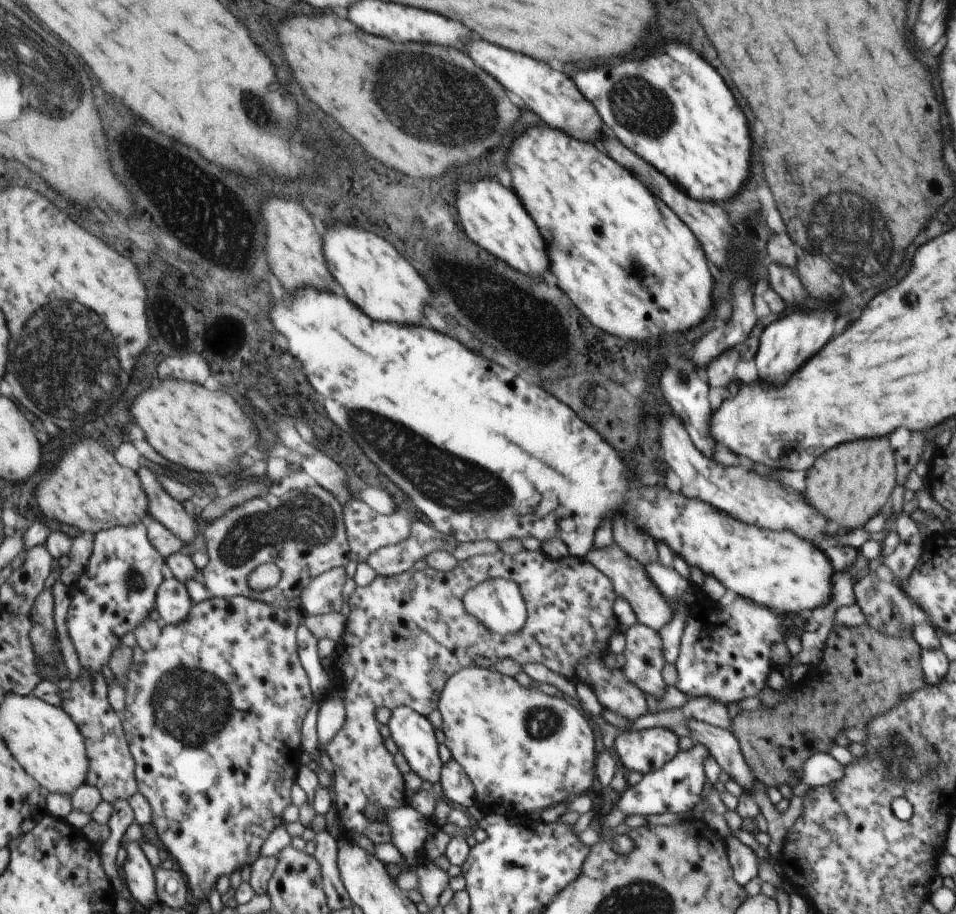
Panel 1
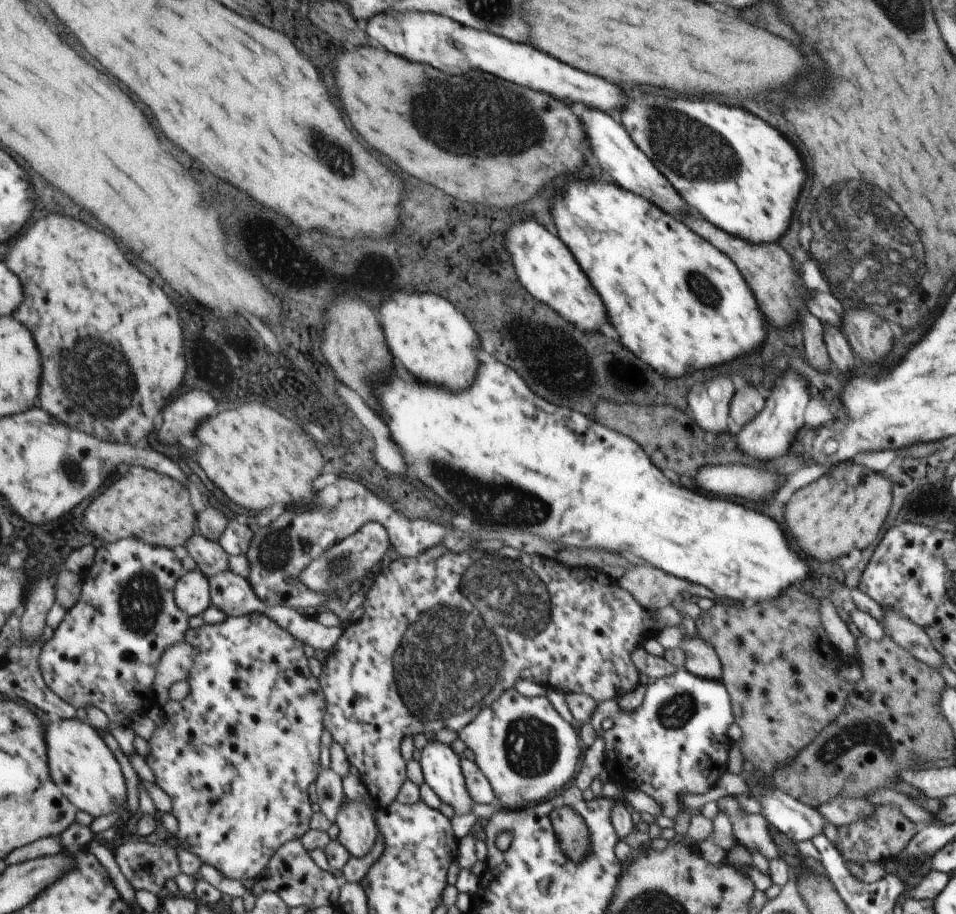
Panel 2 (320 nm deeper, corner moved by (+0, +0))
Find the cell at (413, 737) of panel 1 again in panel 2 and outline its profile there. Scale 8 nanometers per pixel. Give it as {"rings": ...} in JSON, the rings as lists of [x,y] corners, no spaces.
{"rings":[[[429,737],[426,745],[420,750],[421,759],[418,761],[422,772],[422,777],[427,786],[438,796],[441,803],[448,804],[455,813],[468,815],[471,813],[473,799],[465,786],[463,769],[459,768],[457,756],[451,752],[449,746],[437,744]]]}

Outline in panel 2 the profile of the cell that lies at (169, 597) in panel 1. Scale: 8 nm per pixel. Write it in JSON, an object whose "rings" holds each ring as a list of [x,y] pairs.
{"rings":[[[198,569],[184,574],[176,586],[176,601],[189,616],[203,616],[212,605],[209,578]]]}

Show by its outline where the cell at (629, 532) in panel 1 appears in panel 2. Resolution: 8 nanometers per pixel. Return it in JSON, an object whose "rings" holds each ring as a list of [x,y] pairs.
{"rings":[[[648,563],[634,565],[634,568],[625,571],[618,584],[648,611],[667,606],[687,586],[685,580],[679,580]]]}

